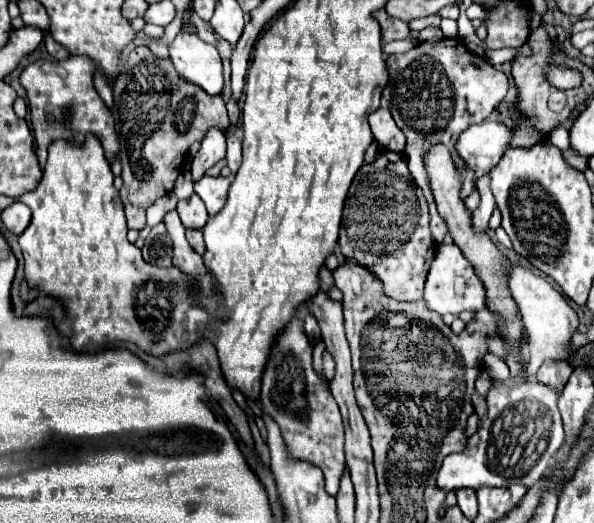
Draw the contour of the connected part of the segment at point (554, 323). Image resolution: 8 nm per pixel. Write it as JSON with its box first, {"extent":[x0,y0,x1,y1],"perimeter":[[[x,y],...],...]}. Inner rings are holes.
{"extent":[508,263,578,375],"perimeter":[[[520,263],[510,265],[508,287],[510,287],[512,299],[518,305],[524,327],[528,329],[530,343],[526,345],[526,355],[530,359],[530,365],[528,365],[530,375],[534,375],[538,371],[538,367],[542,365],[542,361],[546,361],[546,359],[570,361],[572,351],[568,351],[568,343],[570,343],[572,333],[578,327],[578,315],[568,305],[568,299],[560,291],[556,291],[542,275],[532,273],[530,269],[522,267]]]}

